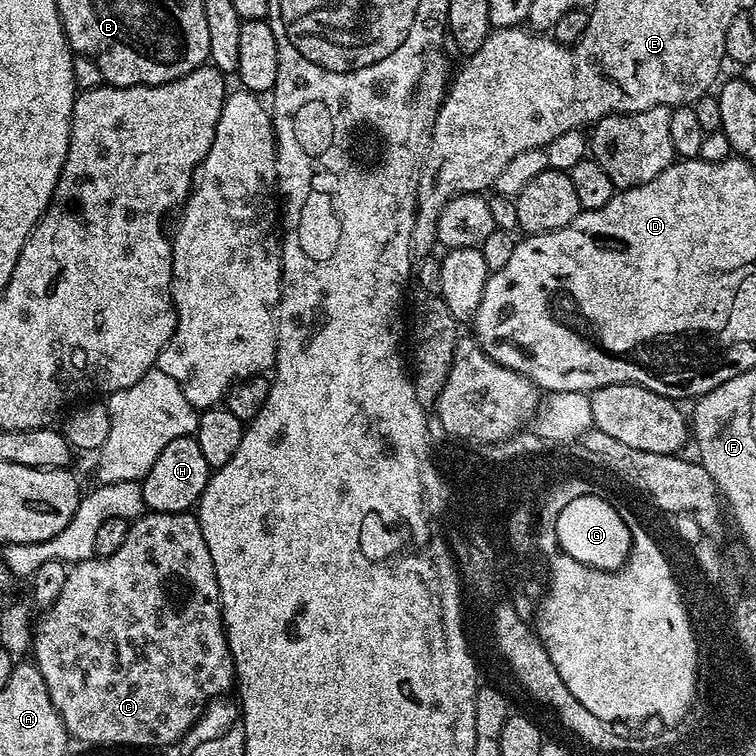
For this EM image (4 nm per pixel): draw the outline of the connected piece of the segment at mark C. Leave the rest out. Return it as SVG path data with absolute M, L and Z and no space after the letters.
M145 511L143 516L131 521L128 525L128 533L126 534L126 542L122 542L122 546L118 546L118 550L114 550L114 554L109 556L96 556L90 560L83 560L80 564L71 565L67 569L68 577L65 585L62 586L61 593L54 603L46 608L44 617L40 621L38 619L34 624L34 631L31 633L30 652L33 652L34 663L45 679L46 689L49 690L50 698L53 705L57 708L65 729L68 731L69 737L73 741L81 740L84 744L133 744L136 748L156 748L159 744L172 744L175 740L183 741L188 735L189 728L196 723L201 715L202 709L209 702L223 697L224 692L233 691L234 685L237 683L236 667L232 665L232 655L228 649L228 635L224 633L224 615L220 609L220 591L218 590L218 578L214 570L214 558L210 558L210 546L206 546L206 538L202 538L202 530L200 529L200 521L191 511L186 512L149 512Z

